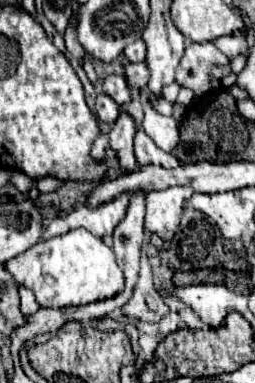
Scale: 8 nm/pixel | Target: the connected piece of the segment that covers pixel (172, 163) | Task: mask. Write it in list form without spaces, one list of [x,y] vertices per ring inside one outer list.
[[[139,129],[137,137],[135,137],[135,157],[137,157],[139,165],[151,165],[153,163],[153,165],[161,165],[165,169],[173,169],[179,165],[179,161],[173,155],[161,151],[151,141],[151,137],[147,137],[147,133],[143,129]]]

